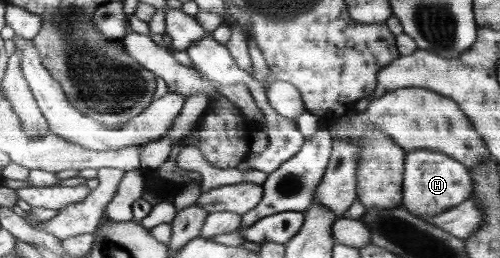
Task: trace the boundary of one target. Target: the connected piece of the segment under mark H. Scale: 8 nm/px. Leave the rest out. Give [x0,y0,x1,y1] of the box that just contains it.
[401,149,474,215]

